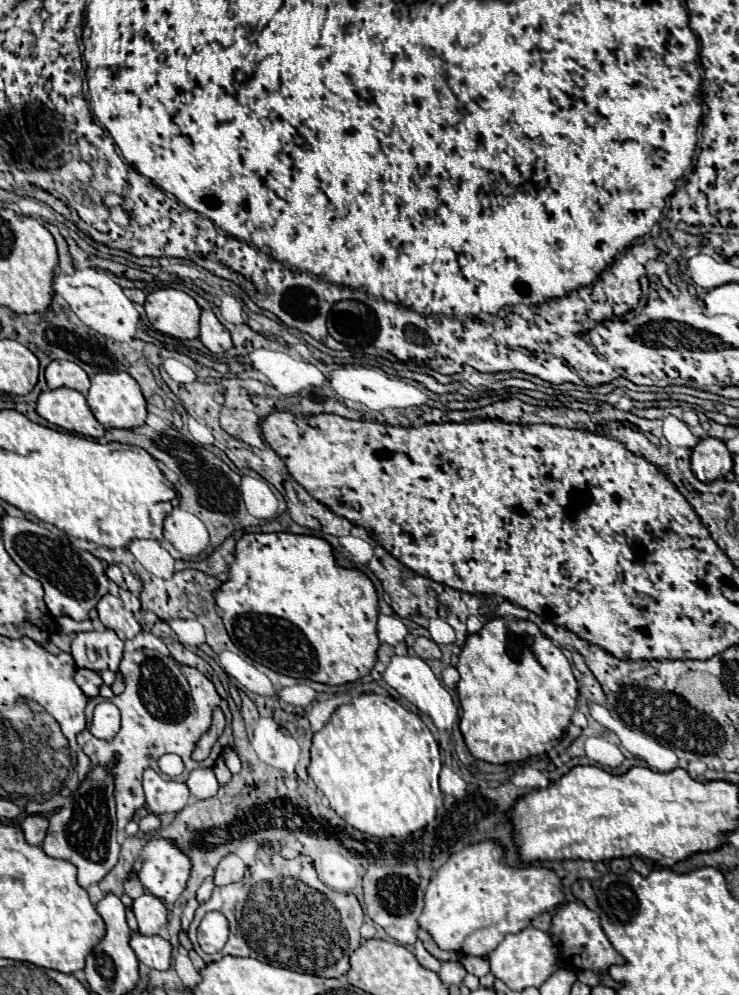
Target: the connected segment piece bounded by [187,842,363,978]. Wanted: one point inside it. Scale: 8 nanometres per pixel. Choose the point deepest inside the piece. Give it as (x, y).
(281, 913)

